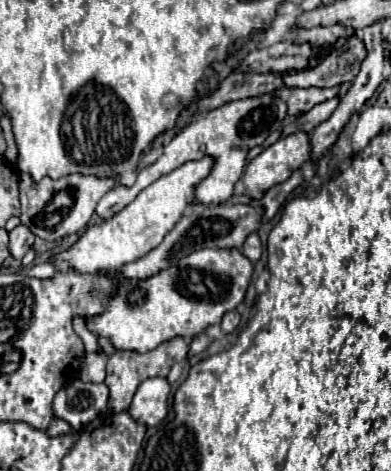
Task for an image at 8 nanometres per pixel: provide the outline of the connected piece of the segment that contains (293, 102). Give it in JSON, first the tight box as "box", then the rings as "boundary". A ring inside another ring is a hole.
{"box":[276,87,338,117],"boundary":[[[338,87],[332,89],[280,89],[276,95],[282,95],[288,103],[288,115],[296,117],[300,113],[310,111],[314,105],[334,99],[338,95]]]}

